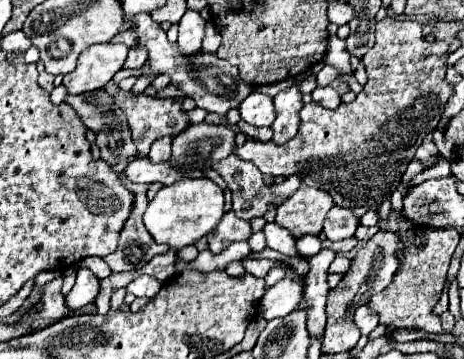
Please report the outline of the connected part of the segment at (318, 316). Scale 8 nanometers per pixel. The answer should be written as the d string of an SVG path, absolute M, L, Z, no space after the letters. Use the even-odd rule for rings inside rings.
M322 248L316 256L300 256L306 262L310 262L310 272L306 276L306 288L304 288L304 298L302 306L308 306L308 332L312 338L322 340L324 336L324 326L326 326L326 294L328 294L328 268L332 260L336 258L336 252Z

